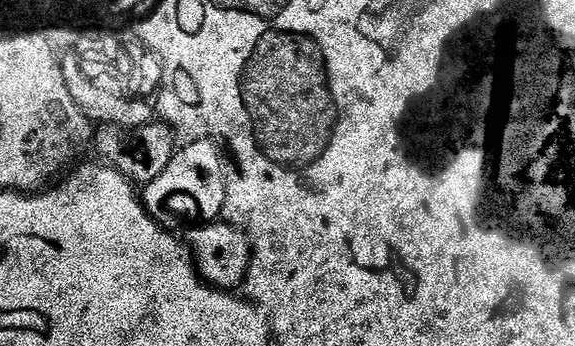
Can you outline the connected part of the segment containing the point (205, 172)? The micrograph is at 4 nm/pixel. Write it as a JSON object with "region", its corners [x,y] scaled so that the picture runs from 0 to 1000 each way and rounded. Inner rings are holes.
{"region":[[[336,413],[306,445],[301,468],[287,488],[283,506],[277,517],[270,517],[249,546],[249,590],[259,607],[259,621],[275,647],[294,662],[304,662],[311,645],[311,630],[323,627],[325,636],[336,639],[329,645],[370,645],[390,618],[391,566],[395,564],[395,497],[391,500],[391,477],[384,468],[384,454],[377,445],[379,422],[370,413]]]}

